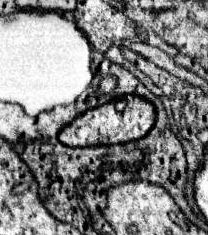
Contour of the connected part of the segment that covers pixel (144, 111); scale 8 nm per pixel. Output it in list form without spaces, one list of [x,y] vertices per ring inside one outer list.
[[[127,95],[125,101],[127,107],[123,111],[115,109],[115,101],[85,111],[59,133],[59,141],[67,147],[95,147],[95,145],[121,145],[121,143],[141,139],[155,125],[155,107],[153,103],[135,95]]]

